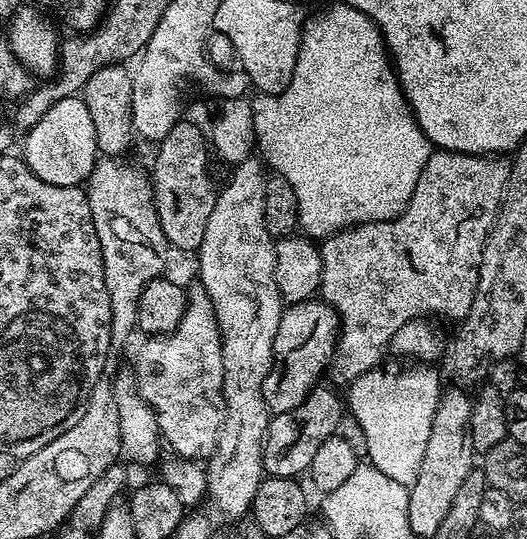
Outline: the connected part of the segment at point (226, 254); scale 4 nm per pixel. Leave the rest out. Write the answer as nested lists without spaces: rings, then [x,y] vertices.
[[[252,155],[232,171],[234,173],[230,175],[229,182],[220,186],[211,219],[207,219],[207,231],[203,231],[203,243],[196,250],[195,258],[197,257],[197,269],[201,272],[200,288],[204,289],[215,307],[223,351],[225,422],[221,425],[217,448],[207,461],[207,505],[213,508],[215,516],[237,521],[244,513],[246,516],[250,512],[255,491],[259,491],[265,473],[265,436],[269,434],[271,414],[261,385],[273,366],[275,331],[279,331],[283,302],[275,283],[275,239],[267,231],[263,215],[263,203],[267,195],[266,166]]]

